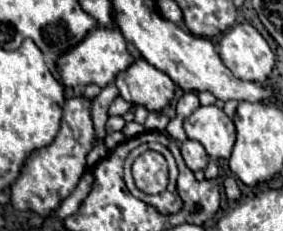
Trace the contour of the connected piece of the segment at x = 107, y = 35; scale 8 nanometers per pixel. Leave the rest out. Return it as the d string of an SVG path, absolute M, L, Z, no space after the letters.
M100 26L100 28L94 28L76 48L72 48L70 52L66 52L64 56L58 58L56 76L66 88L72 88L72 90L86 86L86 84L98 84L100 88L104 88L110 82L114 82L114 78L122 70L126 70L126 66L130 66L130 62L134 62L134 56L130 54L124 36L114 28Z

